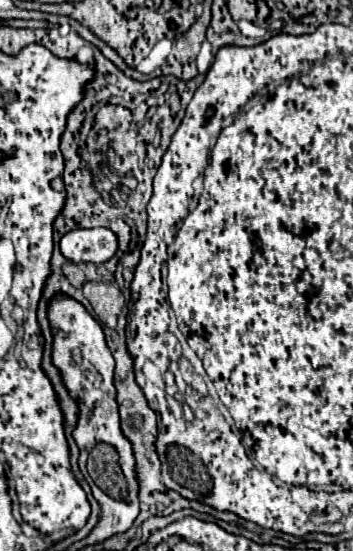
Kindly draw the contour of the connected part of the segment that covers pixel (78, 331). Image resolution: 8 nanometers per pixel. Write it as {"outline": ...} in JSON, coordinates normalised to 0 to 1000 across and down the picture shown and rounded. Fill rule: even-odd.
{"outline":[[[153,535],[142,546],[147,575],[147,659],[176,677],[181,702],[193,706],[198,721],[221,728],[221,768],[204,782],[204,793],[227,815],[221,844],[238,862],[238,869],[255,869],[244,855],[244,833],[255,815],[272,804],[306,804],[334,822],[340,855],[357,873],[357,887],[340,902],[317,906],[295,895],[295,913],[391,913],[391,873],[385,873],[385,837],[368,811],[368,800],[346,789],[340,779],[340,757],[334,757],[334,731],[329,731],[329,706],[323,706],[323,648],[306,637],[306,626],[295,619],[295,604],[283,586],[238,561],[238,554],[193,535]]]}

